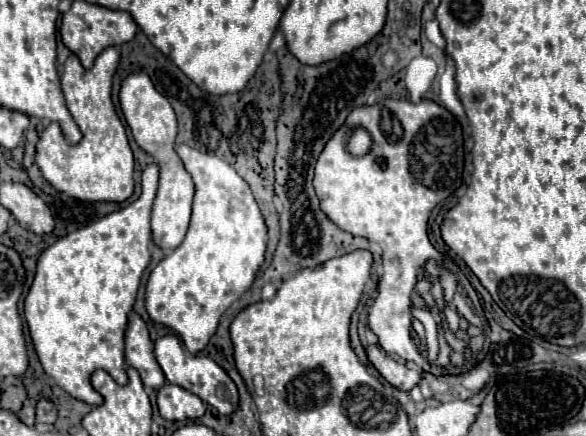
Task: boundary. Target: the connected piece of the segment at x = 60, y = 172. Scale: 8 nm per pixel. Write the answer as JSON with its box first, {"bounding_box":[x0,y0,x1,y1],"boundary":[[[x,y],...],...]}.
{"bounding_box":[37,47,135,203],"boundary":[[[107,47],[91,69],[83,69],[77,55],[71,55],[65,61],[65,71],[61,77],[61,87],[65,89],[65,99],[71,115],[75,117],[83,139],[77,145],[67,145],[63,133],[59,133],[59,125],[49,125],[37,143],[37,165],[57,191],[81,199],[81,201],[113,201],[123,203],[133,195],[135,181],[135,161],[133,151],[127,141],[125,127],[113,107],[111,87],[113,75],[119,67],[121,51],[117,47]]]}

